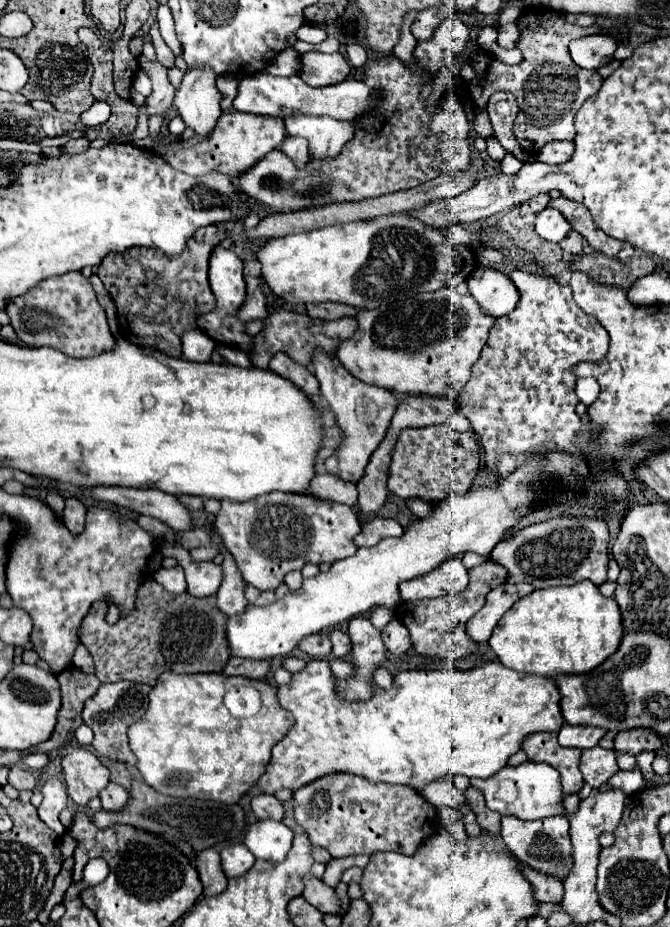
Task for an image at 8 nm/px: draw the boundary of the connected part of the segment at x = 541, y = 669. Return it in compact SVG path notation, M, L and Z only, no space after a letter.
M584 580L572 586L558 586L548 590L534 590L530 596L518 600L498 622L494 634L490 638L490 648L496 652L498 660L516 670L530 672L548 678L556 678L558 674L586 674L600 666L608 656L612 656L620 640L624 636L622 614L614 598L606 598L600 594L598 586Z

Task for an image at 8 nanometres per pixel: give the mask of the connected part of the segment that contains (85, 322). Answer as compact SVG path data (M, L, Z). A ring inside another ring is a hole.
M80 272L60 274L42 280L24 296L18 296L6 306L12 328L28 346L52 346L72 358L92 358L112 350L114 336L110 334L104 310L100 308L90 282Z

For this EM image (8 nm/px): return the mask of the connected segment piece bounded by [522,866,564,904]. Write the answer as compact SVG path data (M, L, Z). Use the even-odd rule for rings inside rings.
M522 866L524 874L528 874L528 878L532 880L534 884L534 894L540 902L552 902L552 904L560 904L562 902L562 890L564 890L564 884L552 876L540 876L538 872L532 872L528 870L526 866Z

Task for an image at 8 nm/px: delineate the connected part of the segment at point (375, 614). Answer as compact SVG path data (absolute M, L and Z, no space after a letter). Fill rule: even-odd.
M374 608L370 620L372 620L372 624L374 624L378 630L382 630L382 628L392 620L392 612L388 612L386 608Z

